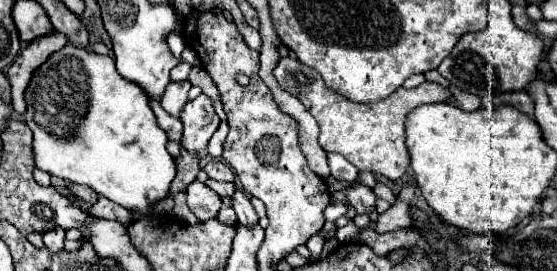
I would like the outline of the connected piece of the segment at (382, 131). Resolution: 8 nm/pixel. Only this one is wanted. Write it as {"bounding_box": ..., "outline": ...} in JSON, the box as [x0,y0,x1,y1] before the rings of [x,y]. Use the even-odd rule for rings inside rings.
{"bounding_box":[275,57,451,179],"outline":[[[285,57],[279,59],[279,65],[275,67],[275,77],[281,89],[289,91],[293,97],[297,97],[305,109],[317,119],[317,125],[321,129],[319,133],[319,145],[329,151],[329,153],[339,153],[343,155],[349,163],[353,163],[359,171],[371,171],[379,173],[387,179],[399,179],[407,167],[407,151],[405,151],[405,117],[407,113],[423,103],[447,103],[451,101],[451,91],[425,81],[423,85],[415,89],[405,89],[399,87],[393,95],[381,101],[371,101],[371,103],[355,103],[335,91],[331,91],[325,83],[323,77],[309,65]]]}

